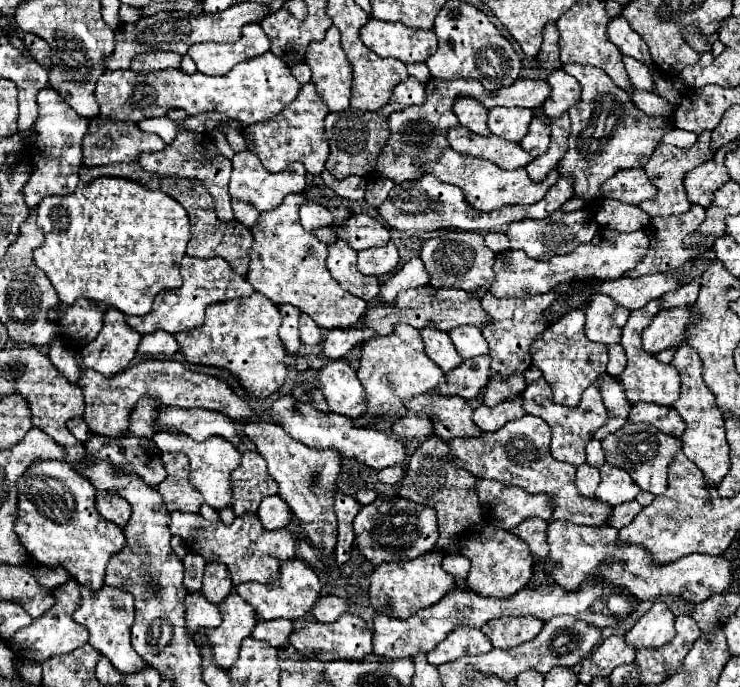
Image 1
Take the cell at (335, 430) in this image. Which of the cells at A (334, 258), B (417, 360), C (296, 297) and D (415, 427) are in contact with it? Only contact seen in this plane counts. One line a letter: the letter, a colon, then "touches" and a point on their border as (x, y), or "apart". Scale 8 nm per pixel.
A: apart
B: touches (362, 425)
C: apart
D: touches (395, 435)

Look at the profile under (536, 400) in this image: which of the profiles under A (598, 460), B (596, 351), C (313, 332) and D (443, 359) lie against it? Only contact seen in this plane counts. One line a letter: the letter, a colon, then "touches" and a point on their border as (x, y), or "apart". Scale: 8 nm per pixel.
A: touches (584, 449)
B: touches (561, 403)
C: apart
D: apart

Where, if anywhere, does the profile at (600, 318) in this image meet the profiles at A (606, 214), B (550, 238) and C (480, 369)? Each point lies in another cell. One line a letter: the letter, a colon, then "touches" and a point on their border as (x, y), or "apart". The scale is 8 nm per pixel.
A: apart
B: apart
C: apart

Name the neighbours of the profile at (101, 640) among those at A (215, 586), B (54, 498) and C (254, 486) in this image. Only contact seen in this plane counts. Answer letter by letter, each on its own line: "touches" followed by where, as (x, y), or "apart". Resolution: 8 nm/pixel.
A: apart
B: touches (91, 588)
C: apart

